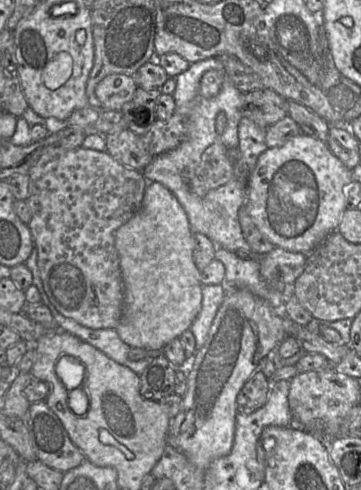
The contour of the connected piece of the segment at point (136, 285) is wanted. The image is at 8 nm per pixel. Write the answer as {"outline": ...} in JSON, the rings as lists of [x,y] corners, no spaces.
{"outline":[[[148,182],[139,211],[115,232],[123,281],[124,305],[118,327],[115,329],[130,347],[162,350],[172,340],[188,330],[202,307],[201,272],[193,260],[193,232],[187,214],[176,196],[159,182]]]}

